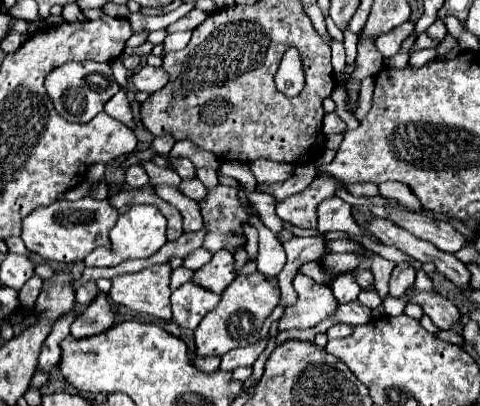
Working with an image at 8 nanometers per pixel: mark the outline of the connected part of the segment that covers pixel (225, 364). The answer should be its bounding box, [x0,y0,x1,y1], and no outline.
[220,335,269,371]

